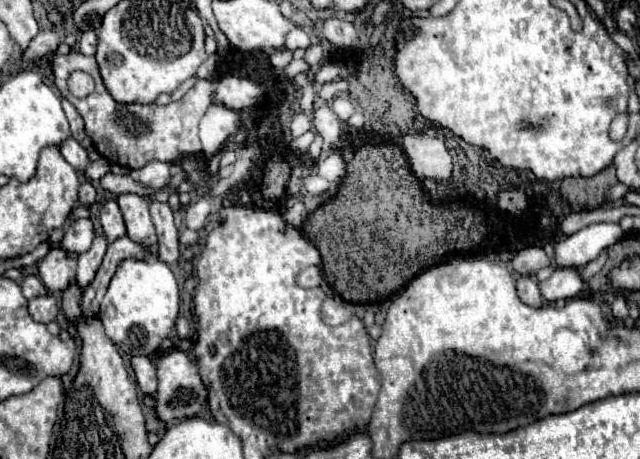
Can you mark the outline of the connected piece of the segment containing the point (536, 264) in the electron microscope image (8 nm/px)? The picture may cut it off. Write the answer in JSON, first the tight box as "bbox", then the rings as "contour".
{"bbox":[512,247,552,275],"contour":[[[526,247],[522,251],[518,251],[512,259],[512,267],[520,273],[520,275],[536,275],[542,267],[548,267],[552,261],[550,257],[544,253],[542,247]]]}

